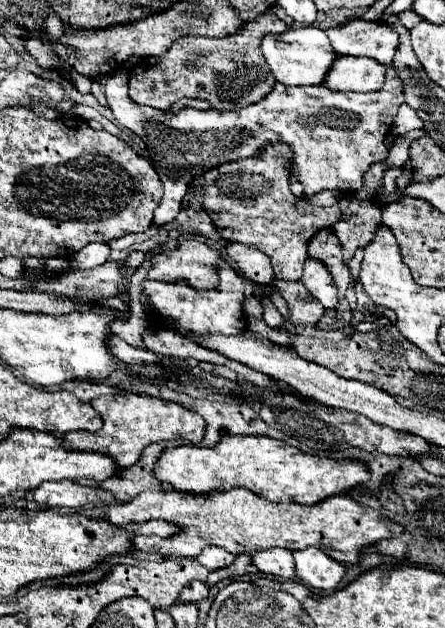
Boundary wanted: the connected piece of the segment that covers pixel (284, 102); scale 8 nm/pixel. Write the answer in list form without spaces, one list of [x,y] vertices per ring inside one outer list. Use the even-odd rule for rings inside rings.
[[[354,20],[344,24],[342,28],[330,28],[328,38],[332,40],[332,46],[338,54],[352,54],[352,56],[374,56],[380,64],[386,66],[386,84],[378,92],[370,94],[356,94],[356,92],[336,92],[326,86],[306,86],[306,88],[286,88],[284,84],[274,86],[274,90],[262,98],[256,104],[250,104],[240,110],[194,110],[194,108],[184,108],[176,114],[170,110],[156,110],[150,106],[134,104],[128,98],[128,84],[126,76],[128,72],[116,70],[104,78],[106,84],[106,98],[112,108],[112,114],[116,122],[134,134],[138,134],[148,150],[150,162],[154,170],[158,172],[162,184],[164,184],[164,196],[160,206],[154,212],[154,222],[164,224],[176,220],[180,208],[182,208],[182,198],[186,194],[186,184],[202,172],[240,158],[250,158],[254,156],[264,144],[268,142],[286,142],[294,150],[294,164],[292,164],[292,174],[298,178],[298,182],[304,186],[304,194],[312,196],[322,190],[340,190],[340,192],[358,192],[362,188],[362,180],[370,164],[382,162],[388,158],[388,148],[384,146],[384,138],[394,122],[394,116],[404,102],[404,84],[398,76],[398,72],[392,66],[394,52],[398,48],[398,34],[388,28],[388,24],[382,22],[366,22],[366,20]]]

